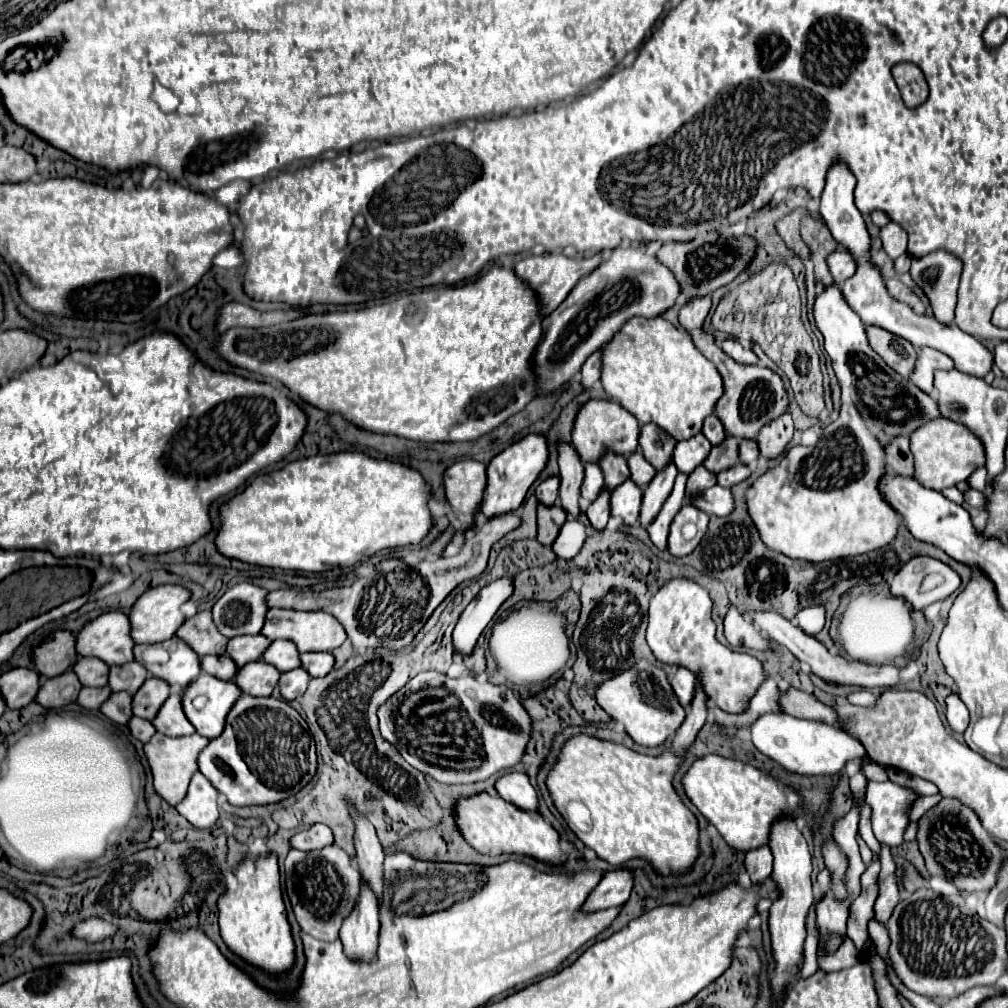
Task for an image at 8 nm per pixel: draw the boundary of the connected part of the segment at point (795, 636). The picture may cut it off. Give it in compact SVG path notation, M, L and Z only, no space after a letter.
M752 612L752 622L766 632L772 640L780 642L782 646L786 646L800 662L808 664L812 668L812 672L816 676L820 676L822 680L830 680L836 684L856 684L862 688L892 688L900 684L900 668L896 666L872 666L872 664L864 664L864 662L854 662L854 660L846 660L838 654L830 654L824 644L820 644L816 638L800 632L800 628L796 628L792 622L784 620L780 614L776 612Z

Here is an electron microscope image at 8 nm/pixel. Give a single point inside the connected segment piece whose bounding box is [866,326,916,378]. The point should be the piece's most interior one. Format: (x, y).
(899, 354)

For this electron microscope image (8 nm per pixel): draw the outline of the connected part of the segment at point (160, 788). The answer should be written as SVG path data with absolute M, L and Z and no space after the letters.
M154 734L144 744L144 756L146 756L146 762L148 762L152 778L154 778L154 790L168 804L174 806L176 802L180 802L180 798L184 798L184 792L188 790L188 780L198 770L196 768L196 752L200 752L200 748L204 748L204 744L208 744L208 738L198 736L198 734L180 736L180 738L170 738L170 736L164 736L164 734Z

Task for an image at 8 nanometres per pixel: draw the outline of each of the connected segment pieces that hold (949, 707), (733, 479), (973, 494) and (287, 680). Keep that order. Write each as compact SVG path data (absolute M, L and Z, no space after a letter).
M950 694L946 698L946 720L950 724L950 728L954 732L964 732L968 722L970 722L970 716L968 716L968 708L966 704L958 698L958 694Z
M736 462L732 468L724 470L724 472L718 472L718 486L724 486L724 488L730 488L742 480L746 480L750 476L750 468L742 462Z
M966 490L964 492L964 504L972 506L972 508L984 508L984 504L986 504L986 492Z
M294 668L290 672L282 672L280 680L278 680L278 690L280 690L282 700L290 702L290 700L300 698L304 688L308 686L308 682L310 682L310 676L302 668Z

